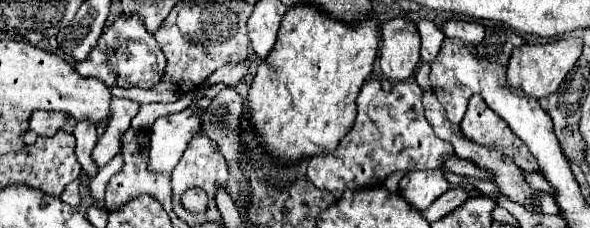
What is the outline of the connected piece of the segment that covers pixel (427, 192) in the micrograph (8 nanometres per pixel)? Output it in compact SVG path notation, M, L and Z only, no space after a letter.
M421 170L405 174L399 182L399 194L411 202L417 210L425 210L439 198L443 192L447 192L451 186L443 174L443 170Z

